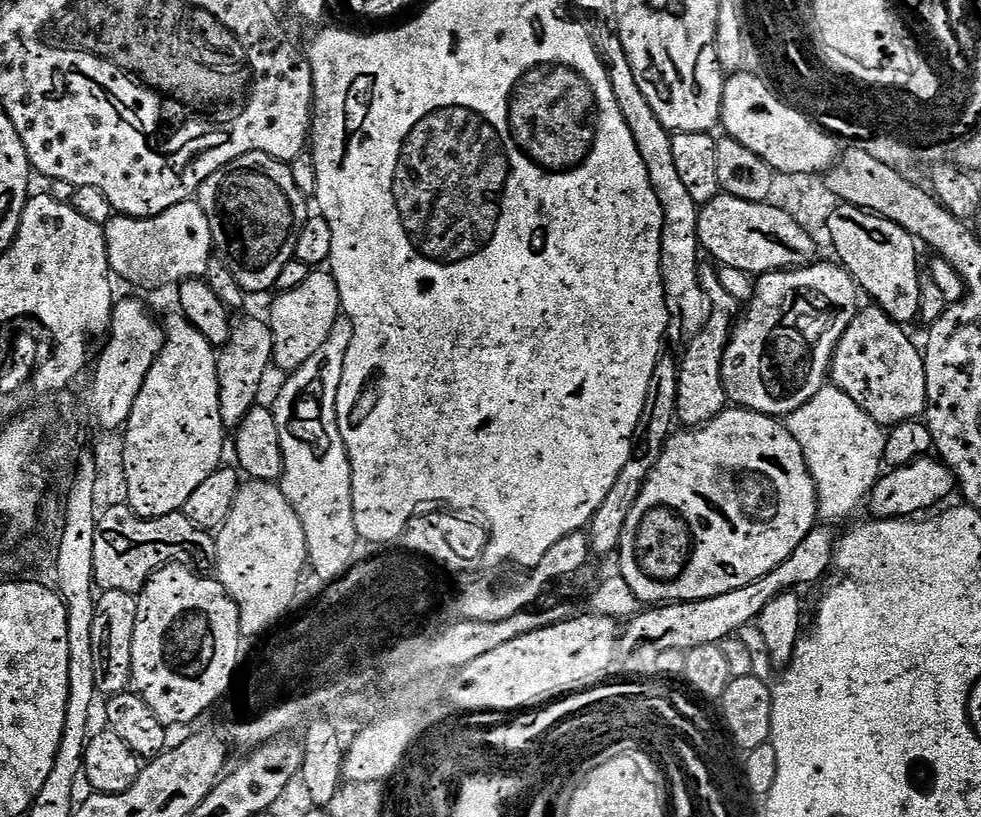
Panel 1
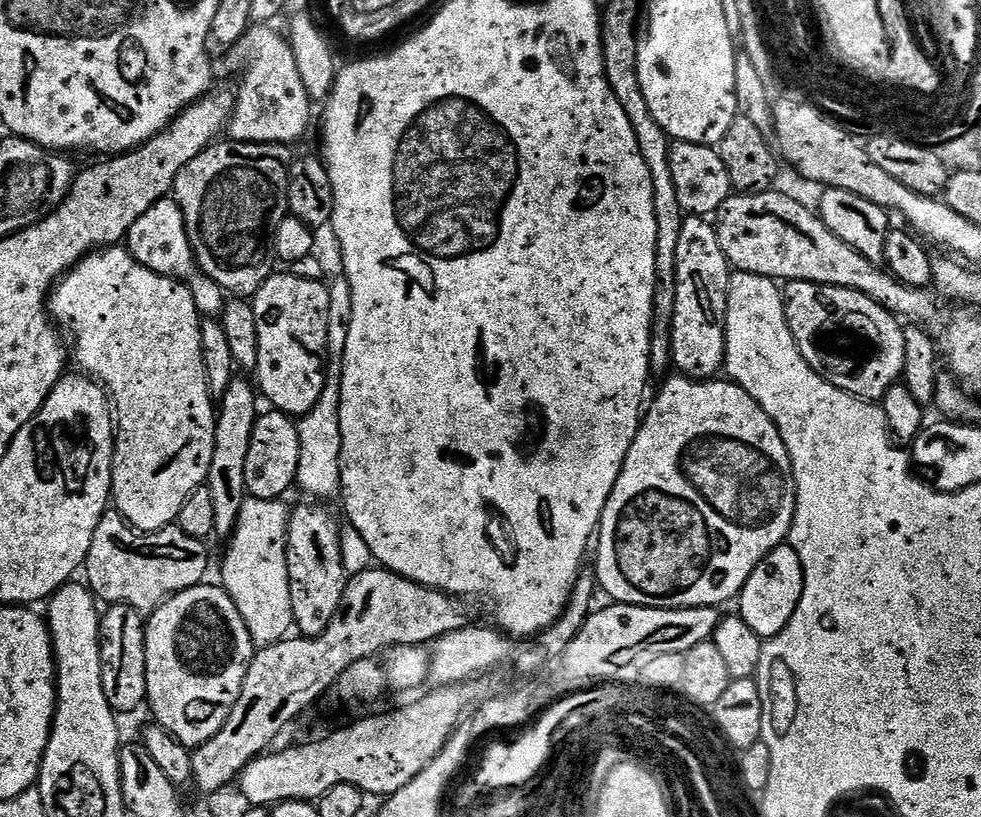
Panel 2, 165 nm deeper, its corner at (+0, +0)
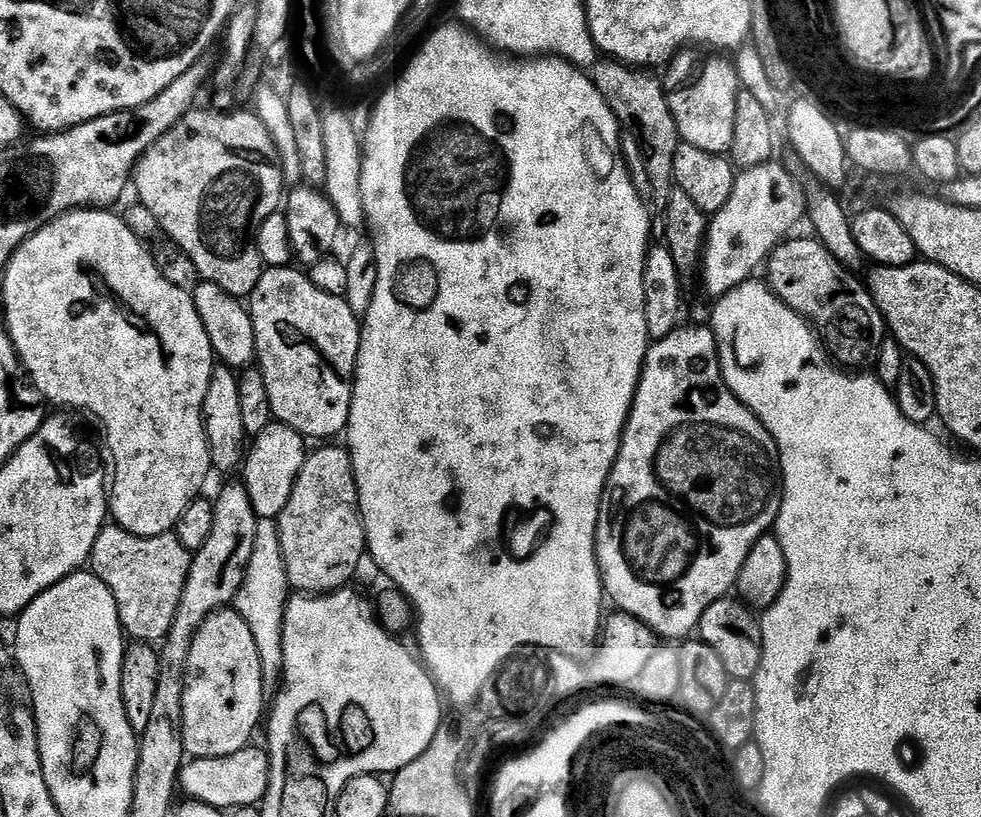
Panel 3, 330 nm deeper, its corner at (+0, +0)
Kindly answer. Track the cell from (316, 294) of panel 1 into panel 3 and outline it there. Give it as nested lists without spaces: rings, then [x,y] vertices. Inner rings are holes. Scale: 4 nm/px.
[[[292,266],[269,267],[252,291],[250,311],[254,322],[258,367],[265,376],[273,417],[309,441],[328,442],[333,439],[332,400],[352,400],[352,380],[356,377],[362,320],[354,314],[354,310],[350,310],[343,296],[318,290],[307,274],[295,272],[294,269]]]

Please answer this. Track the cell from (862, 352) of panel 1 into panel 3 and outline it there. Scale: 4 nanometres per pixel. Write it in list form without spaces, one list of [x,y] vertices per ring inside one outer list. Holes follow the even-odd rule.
[[[816,238],[785,239],[772,249],[766,260],[767,283],[786,306],[810,321],[829,357],[848,370],[864,370],[875,365],[886,339],[884,315],[868,293],[865,281],[851,276],[849,270],[832,256]]]

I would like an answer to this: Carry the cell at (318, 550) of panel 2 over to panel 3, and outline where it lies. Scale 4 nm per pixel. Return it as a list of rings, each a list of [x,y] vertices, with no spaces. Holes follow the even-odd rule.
[[[326,444],[309,453],[295,480],[294,490],[291,491],[286,508],[276,519],[284,565],[287,568],[288,585],[293,591],[305,595],[327,595],[329,592],[338,592],[341,588],[349,587],[358,570],[359,560],[366,554],[364,523],[360,517],[352,458],[347,447],[332,446],[334,445]]]

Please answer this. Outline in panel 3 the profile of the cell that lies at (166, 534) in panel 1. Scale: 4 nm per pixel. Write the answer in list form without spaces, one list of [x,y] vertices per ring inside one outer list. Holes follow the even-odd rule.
[[[106,526],[94,542],[90,568],[99,580],[106,582],[110,594],[114,594],[114,602],[118,606],[125,633],[136,642],[157,642],[156,640],[162,639],[171,630],[172,624],[177,623],[176,611],[180,608],[182,590],[188,581],[192,558],[193,553],[188,552],[186,546],[182,546],[182,542],[174,534],[135,536],[125,528]]]

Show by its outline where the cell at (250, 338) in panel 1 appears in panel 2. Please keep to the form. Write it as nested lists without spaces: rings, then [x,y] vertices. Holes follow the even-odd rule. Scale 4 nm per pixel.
[[[232,379],[226,394],[218,402],[214,458],[210,462],[206,481],[211,497],[214,498],[214,526],[217,537],[231,537],[238,522],[238,514],[242,514],[244,501],[249,499],[246,486],[246,453],[250,450],[250,434],[254,434],[258,415],[258,409],[256,409],[258,392],[253,381],[248,380]]]

